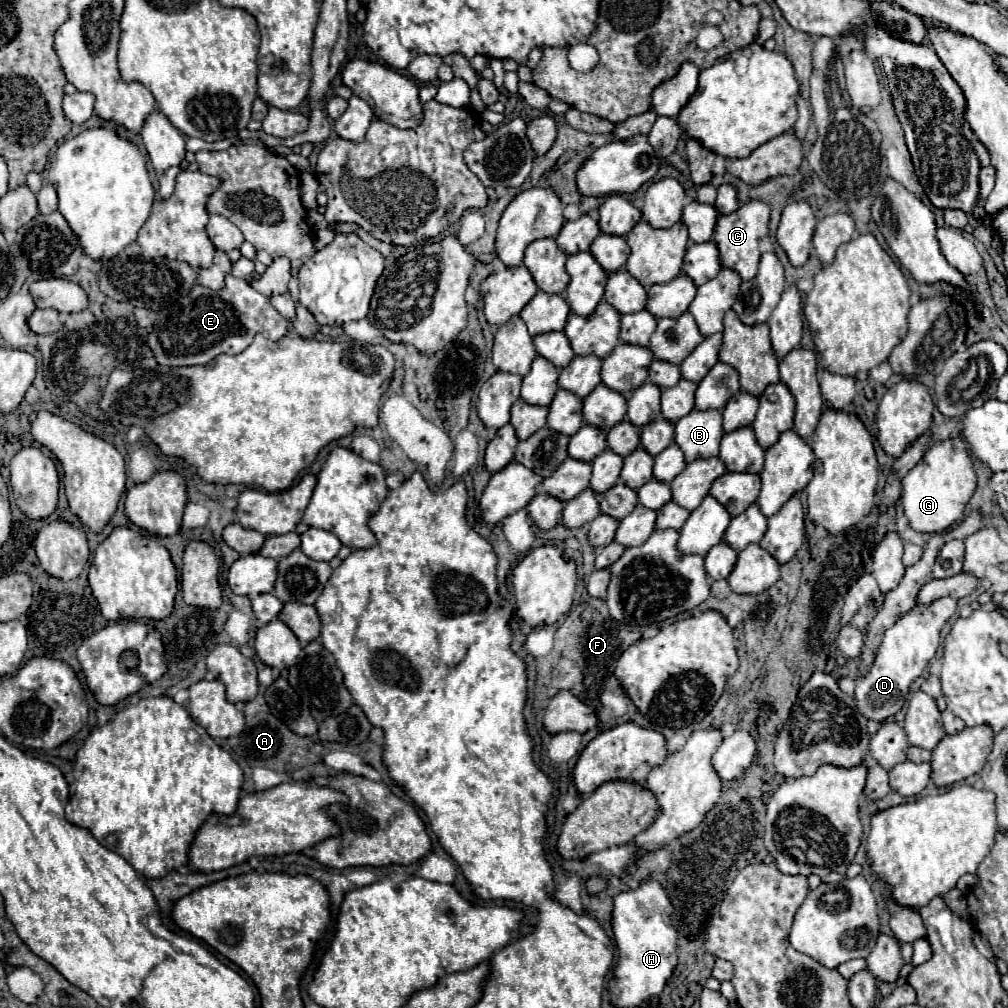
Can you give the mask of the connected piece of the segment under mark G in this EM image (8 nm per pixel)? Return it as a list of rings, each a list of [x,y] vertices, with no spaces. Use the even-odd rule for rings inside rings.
[[[962,439],[934,443],[916,467],[902,479],[902,507],[910,519],[910,527],[918,533],[942,533],[958,523],[964,507],[976,489],[976,473]]]

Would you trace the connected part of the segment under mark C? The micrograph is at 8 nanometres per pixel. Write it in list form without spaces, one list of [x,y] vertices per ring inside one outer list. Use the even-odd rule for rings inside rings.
[[[750,201],[742,205],[738,211],[730,215],[720,215],[716,229],[714,229],[714,243],[720,253],[720,263],[724,269],[736,271],[742,281],[750,281],[756,277],[758,261],[760,261],[760,239],[768,235],[768,221],[770,221],[770,209],[762,201]]]

